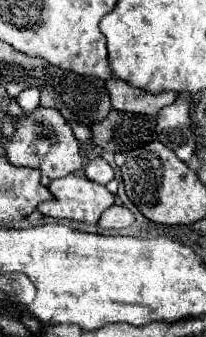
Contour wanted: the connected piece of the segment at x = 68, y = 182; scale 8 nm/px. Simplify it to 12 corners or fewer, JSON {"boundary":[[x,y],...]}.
{"boundary":[[83,175],[49,185],[37,209],[55,219],[97,223],[115,203],[105,185]]}

